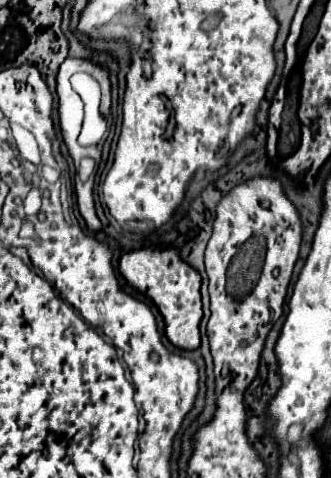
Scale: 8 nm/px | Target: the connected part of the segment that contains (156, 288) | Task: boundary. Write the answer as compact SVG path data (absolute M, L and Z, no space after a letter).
M149 246L123 254L119 270L135 290L147 294L155 302L155 306L165 318L165 334L171 340L171 344L183 350L197 350L199 322L203 318L203 312L201 312L201 294L199 294L201 276L195 272L195 268L185 264L175 248Z

